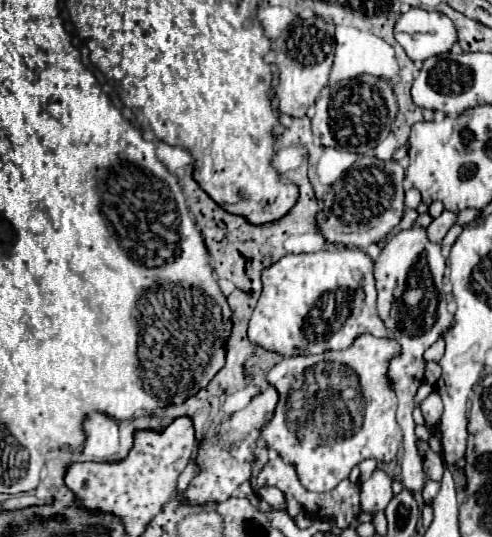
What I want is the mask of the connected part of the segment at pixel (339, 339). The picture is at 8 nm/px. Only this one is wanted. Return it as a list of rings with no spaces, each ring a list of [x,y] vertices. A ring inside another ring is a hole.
[[[335,249],[335,251],[319,251],[319,253],[301,253],[301,255],[285,255],[285,257],[281,257],[277,263],[271,263],[269,267],[265,267],[265,271],[261,273],[261,279],[263,279],[263,293],[261,293],[261,297],[259,297],[259,303],[257,303],[257,307],[253,309],[253,315],[251,315],[251,321],[249,321],[249,341],[253,343],[253,345],[257,345],[257,347],[263,347],[263,349],[267,349],[267,351],[273,351],[273,353],[279,353],[279,355],[283,355],[283,357],[291,357],[291,355],[317,355],[317,353],[325,353],[325,351],[341,351],[341,349],[345,349],[345,347],[349,347],[359,335],[363,335],[363,333],[371,333],[371,335],[375,335],[375,337],[387,337],[389,333],[387,333],[387,327],[383,325],[383,321],[379,319],[379,315],[377,315],[377,309],[375,309],[375,301],[373,301],[373,309],[363,309],[365,307],[365,297],[363,297],[363,291],[361,291],[361,285],[359,285],[359,281],[355,279],[355,263],[353,263],[353,259],[351,259],[351,255],[349,255],[349,251],[339,251],[339,249]],[[321,303],[321,313],[313,313],[311,315],[311,309],[313,307],[317,307]]]

